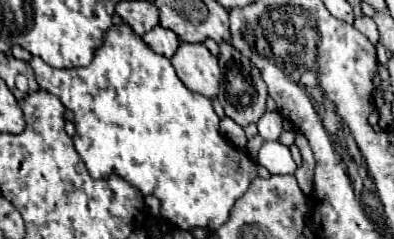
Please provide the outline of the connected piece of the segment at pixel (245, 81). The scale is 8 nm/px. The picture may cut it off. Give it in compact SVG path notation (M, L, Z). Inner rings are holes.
M225 41L221 43L219 65L221 65L223 79L221 79L221 91L219 91L217 99L223 105L225 115L241 127L247 127L249 123L257 123L261 119L261 115L265 113L265 101L267 101L267 87L265 87L263 79L259 77L259 71L247 61L247 57L243 57L239 51L231 49L231 45L227 45Z

